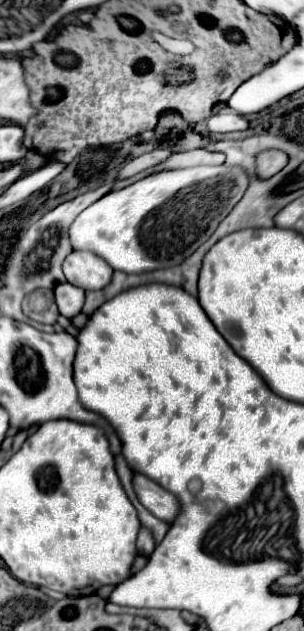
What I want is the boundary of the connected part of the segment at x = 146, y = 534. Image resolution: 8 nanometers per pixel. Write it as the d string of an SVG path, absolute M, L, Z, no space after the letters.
M141 526L141 530L139 530L137 548L139 548L139 552L143 552L143 554L149 554L149 552L153 552L153 550L155 550L153 534L151 534L151 530L149 530L149 528L145 528L145 526Z

